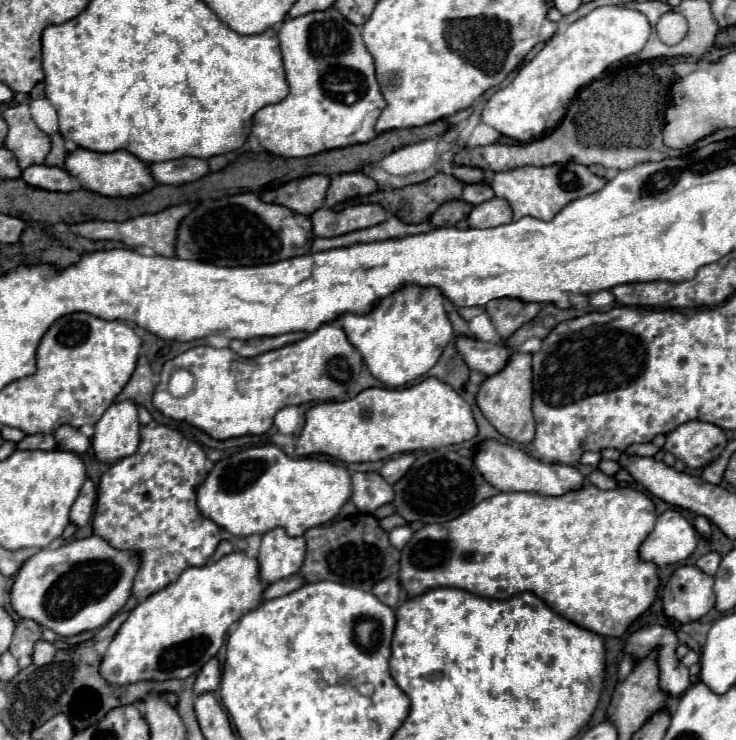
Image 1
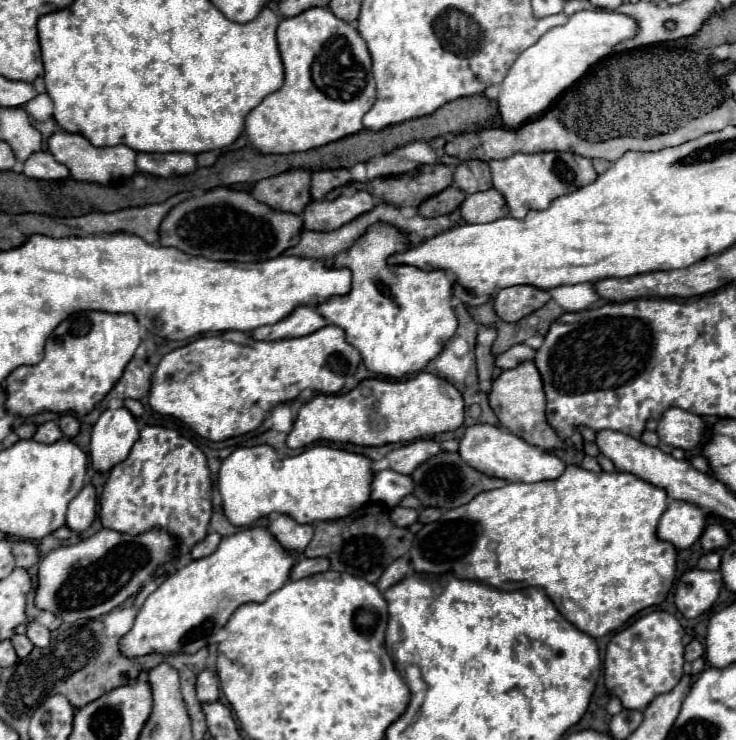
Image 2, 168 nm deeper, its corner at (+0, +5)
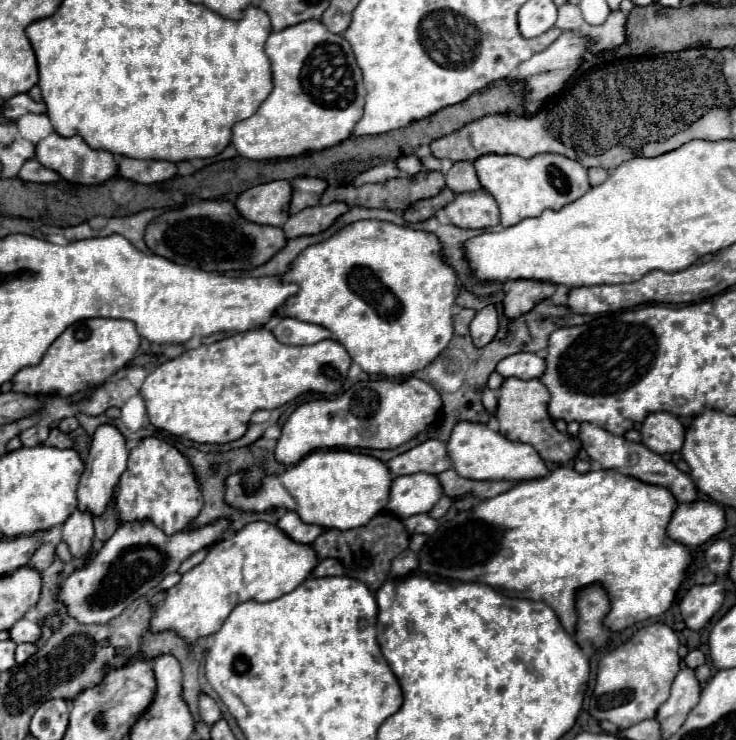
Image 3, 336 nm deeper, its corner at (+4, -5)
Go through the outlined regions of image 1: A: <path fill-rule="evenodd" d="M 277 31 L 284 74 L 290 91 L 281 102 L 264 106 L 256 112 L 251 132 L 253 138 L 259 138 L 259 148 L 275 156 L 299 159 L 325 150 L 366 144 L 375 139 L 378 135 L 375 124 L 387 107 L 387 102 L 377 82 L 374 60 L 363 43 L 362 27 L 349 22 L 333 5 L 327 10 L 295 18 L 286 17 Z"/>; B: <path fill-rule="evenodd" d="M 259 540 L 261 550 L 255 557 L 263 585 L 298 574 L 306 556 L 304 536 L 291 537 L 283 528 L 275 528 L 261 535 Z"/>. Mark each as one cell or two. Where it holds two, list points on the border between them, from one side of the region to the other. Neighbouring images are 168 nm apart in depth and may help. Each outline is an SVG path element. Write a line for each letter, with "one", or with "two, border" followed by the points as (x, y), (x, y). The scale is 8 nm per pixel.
A: one
B: one

